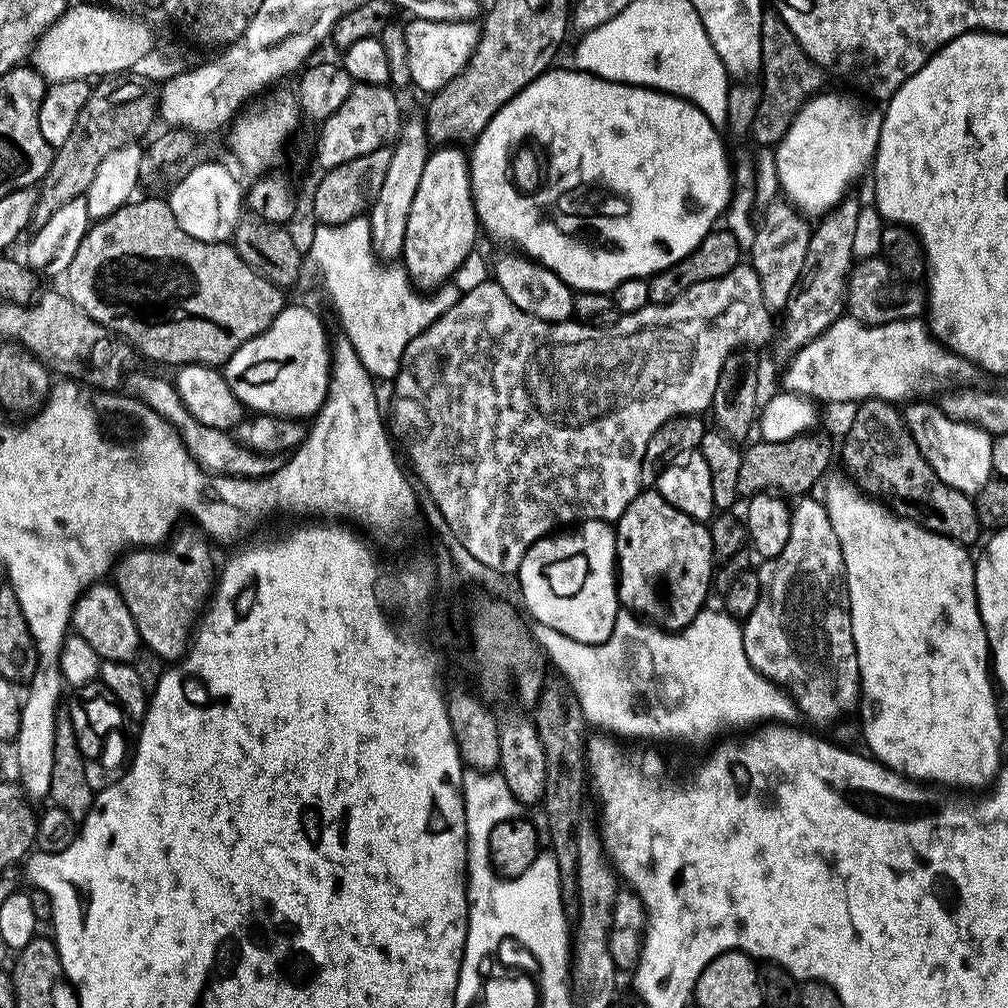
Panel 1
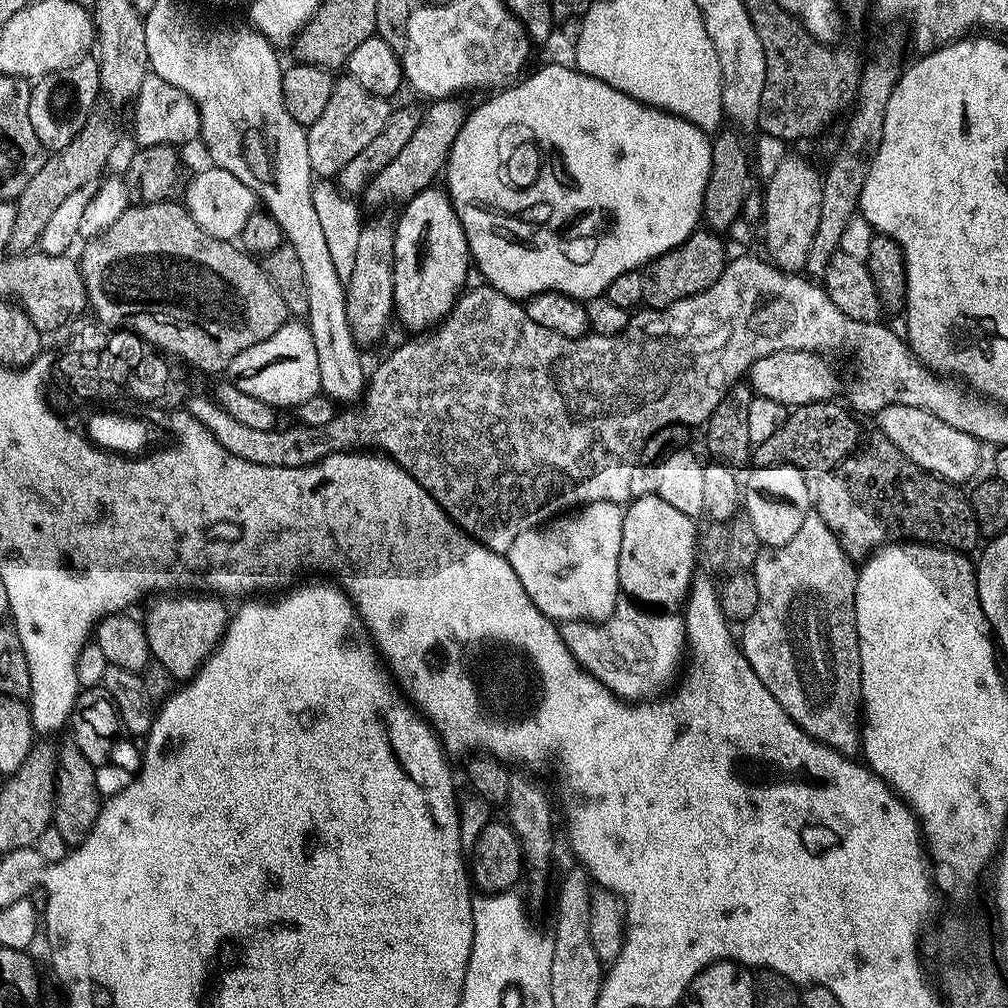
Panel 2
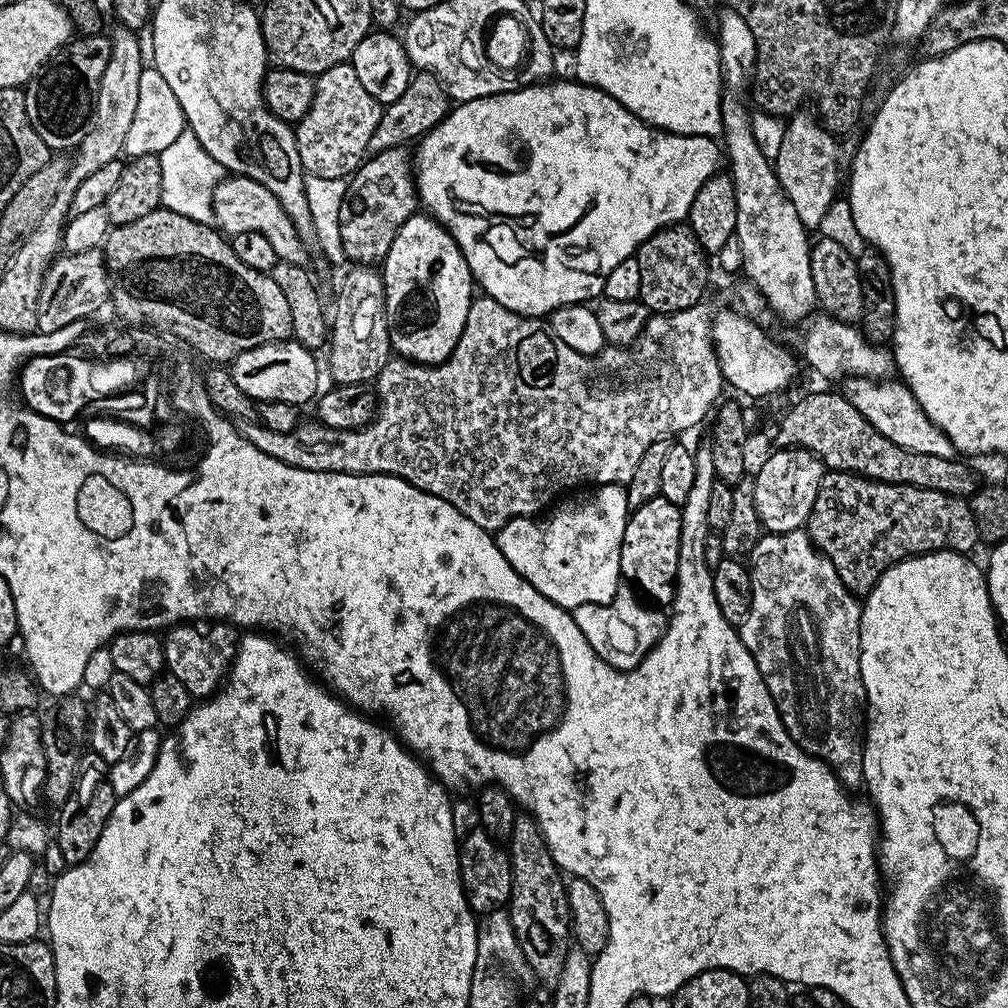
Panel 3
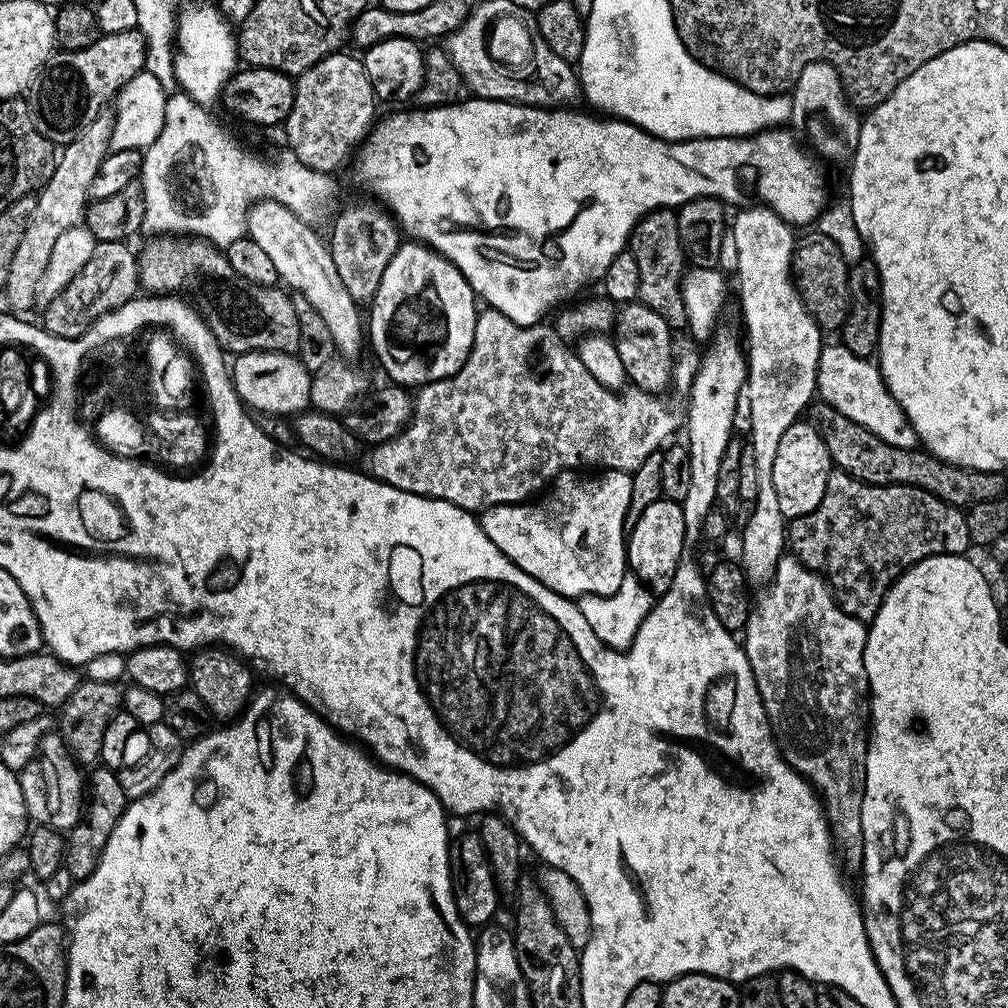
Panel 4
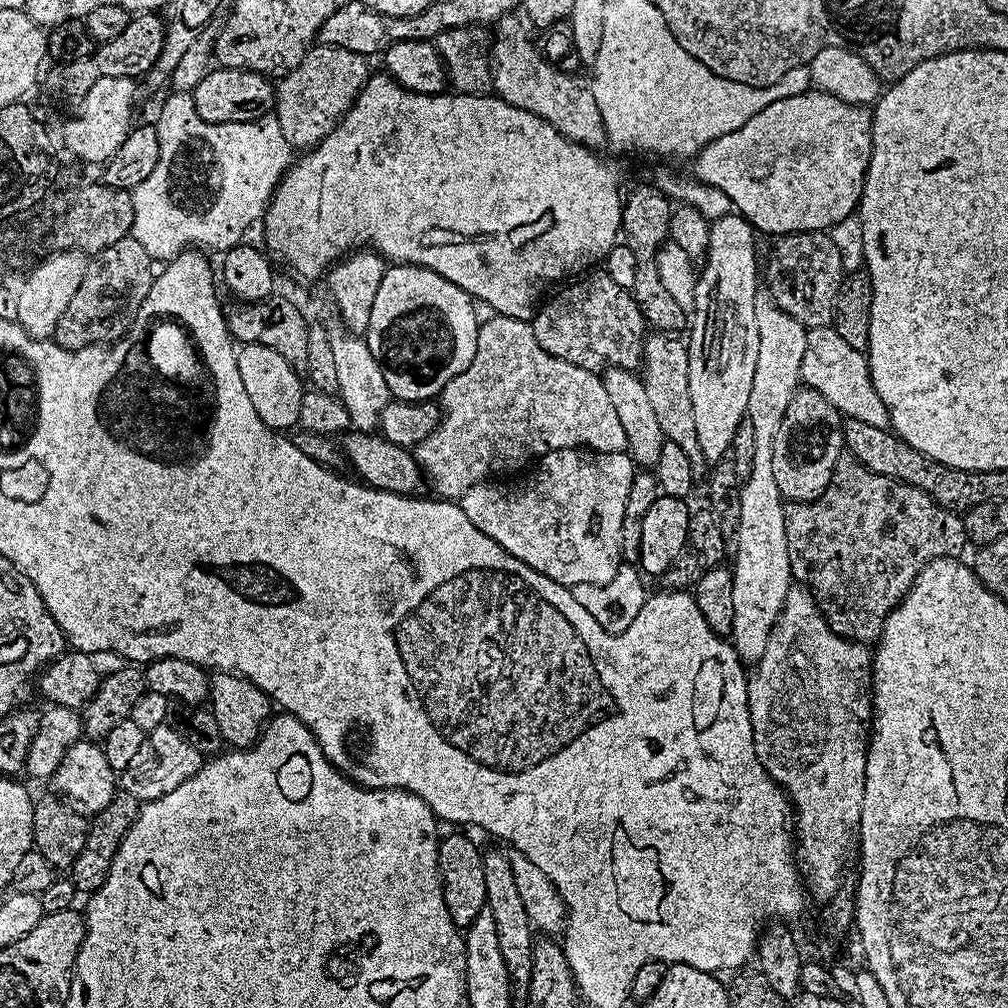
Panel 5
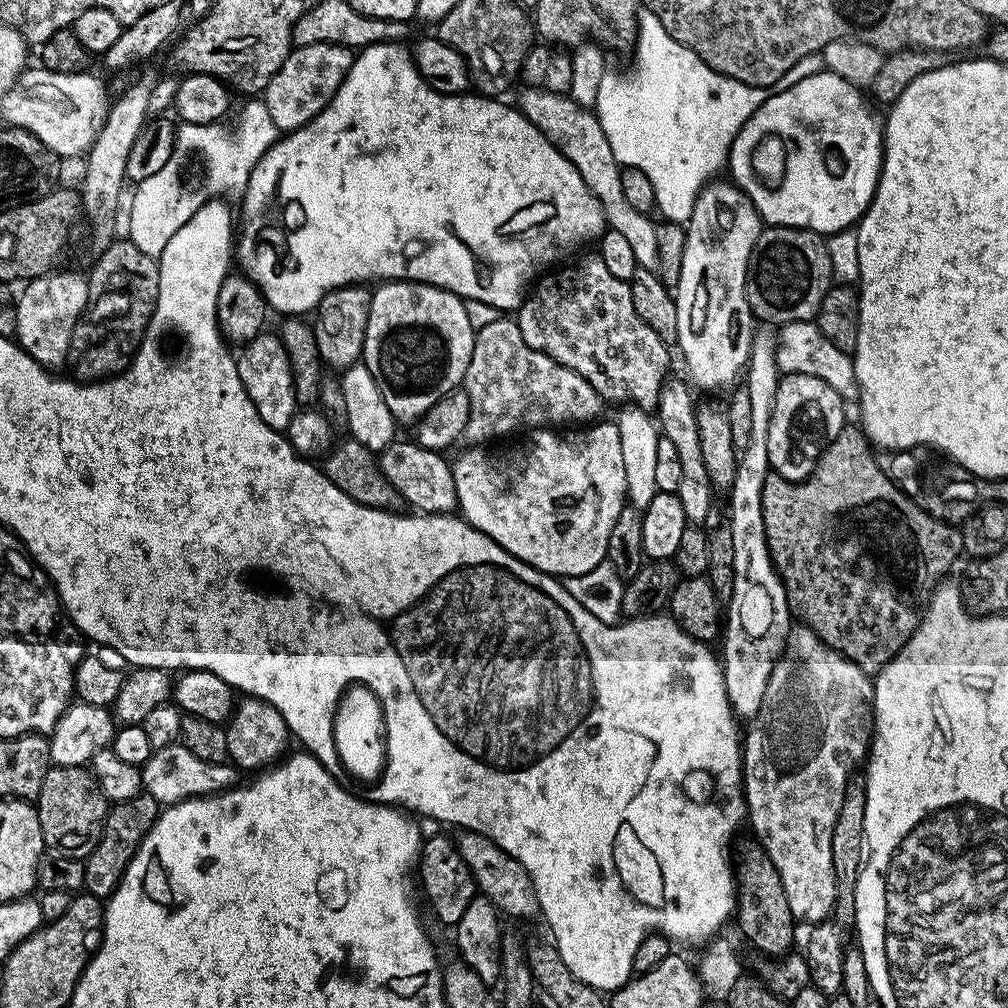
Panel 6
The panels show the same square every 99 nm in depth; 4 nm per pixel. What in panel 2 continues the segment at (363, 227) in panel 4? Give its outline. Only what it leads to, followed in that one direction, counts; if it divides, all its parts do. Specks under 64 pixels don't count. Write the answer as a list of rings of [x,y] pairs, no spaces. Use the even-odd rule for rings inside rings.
[[[449,98],[447,100],[434,100],[431,101],[427,106],[428,109],[423,109],[420,121],[418,122],[418,126],[414,130],[414,135],[410,137],[410,142],[406,142],[406,146],[402,146],[401,152],[398,154],[398,158],[394,158],[394,162],[390,162],[389,164],[384,167],[384,169],[379,172],[379,174],[376,175],[370,182],[370,186],[367,190],[362,194],[362,200],[365,205],[373,204],[374,207],[376,207],[376,210],[380,210],[383,208],[380,208],[383,206],[383,204],[396,204],[399,205],[401,202],[407,202],[412,199],[413,196],[416,195],[416,193],[421,192],[422,190],[426,190],[427,188],[433,187],[437,183],[438,177],[443,173],[447,163],[448,163],[448,155],[450,154],[450,150],[452,149],[452,146],[454,144],[454,138],[458,138],[458,130],[462,130],[462,126],[464,125],[464,119],[468,117],[469,109],[467,107],[464,108],[464,104],[462,101],[463,99],[460,98]]]

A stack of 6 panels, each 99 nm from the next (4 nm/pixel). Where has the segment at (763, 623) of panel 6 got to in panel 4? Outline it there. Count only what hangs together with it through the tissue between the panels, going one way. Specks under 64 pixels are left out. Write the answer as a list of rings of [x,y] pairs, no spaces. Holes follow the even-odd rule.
[[[744,206],[739,209],[740,212],[736,217],[731,217],[730,220],[730,244],[736,247],[736,280],[740,283],[740,312],[744,315],[744,328],[748,331],[748,344],[746,340],[746,404],[748,400],[748,432],[752,435],[750,445],[754,450],[754,458],[757,460],[757,480],[758,480],[758,496],[753,504],[751,512],[748,513],[747,520],[743,521],[744,537],[740,540],[740,552],[744,555],[742,559],[742,567],[744,575],[748,577],[749,585],[760,586],[767,585],[772,579],[774,570],[778,566],[780,557],[786,552],[786,519],[778,508],[778,496],[775,494],[774,482],[771,480],[771,471],[774,467],[774,458],[778,456],[778,444],[782,439],[782,434],[790,426],[799,421],[805,415],[806,409],[813,403],[816,391],[816,371],[818,370],[818,358],[820,357],[820,349],[822,347],[822,330],[816,324],[816,317],[808,311],[804,305],[804,299],[800,297],[800,292],[796,288],[796,282],[792,278],[792,253],[794,251],[794,243],[792,244],[793,225],[787,224],[786,221],[778,214],[774,214],[774,210],[767,206],[761,208],[748,208],[752,206]]]

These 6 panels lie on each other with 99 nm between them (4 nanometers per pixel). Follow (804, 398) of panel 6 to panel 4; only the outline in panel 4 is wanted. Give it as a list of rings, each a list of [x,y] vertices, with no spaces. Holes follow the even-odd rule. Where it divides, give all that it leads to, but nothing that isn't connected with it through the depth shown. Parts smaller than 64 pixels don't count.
[[[796,421],[785,434],[782,434],[778,444],[778,456],[774,458],[771,480],[778,496],[778,508],[786,520],[802,517],[818,506],[833,468],[825,440],[821,438],[820,432],[813,427],[811,421]]]

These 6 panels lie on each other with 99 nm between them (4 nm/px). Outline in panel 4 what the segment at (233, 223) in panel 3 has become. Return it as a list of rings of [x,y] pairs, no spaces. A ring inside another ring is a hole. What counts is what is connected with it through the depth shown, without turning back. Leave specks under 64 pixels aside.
[[[257,200],[248,210],[248,231],[246,235],[274,262],[274,270],[278,270],[280,280],[293,293],[304,296],[318,314],[322,314],[326,326],[334,338],[337,353],[344,358],[356,358],[360,347],[365,347],[366,336],[362,331],[362,314],[356,310],[358,301],[346,294],[346,286],[342,286],[342,278],[334,266],[334,258],[330,254],[325,237],[319,236],[313,225],[302,222],[298,214],[294,214],[285,204],[278,200]]]

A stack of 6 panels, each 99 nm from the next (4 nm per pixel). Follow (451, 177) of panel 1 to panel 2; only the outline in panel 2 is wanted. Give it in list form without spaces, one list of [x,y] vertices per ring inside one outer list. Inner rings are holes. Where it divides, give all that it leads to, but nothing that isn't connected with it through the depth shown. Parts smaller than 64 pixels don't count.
[[[433,186],[416,193],[403,205],[403,208],[404,213],[396,220],[396,237],[394,238],[394,262],[392,263],[394,316],[397,321],[400,319],[412,331],[409,333],[424,334],[441,323],[455,306],[465,287],[464,279],[468,276],[468,264],[470,268],[470,253],[466,234],[462,230],[462,222],[458,222],[458,214],[443,187]]]

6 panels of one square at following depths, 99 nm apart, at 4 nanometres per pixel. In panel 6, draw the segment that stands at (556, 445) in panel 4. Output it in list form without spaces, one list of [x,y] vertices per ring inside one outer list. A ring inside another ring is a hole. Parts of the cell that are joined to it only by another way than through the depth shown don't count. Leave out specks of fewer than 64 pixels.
[[[512,318],[490,322],[490,326],[476,332],[462,391],[470,398],[470,418],[463,439],[472,446],[487,445],[487,440],[495,436],[508,436],[523,428],[584,426],[599,417],[596,415],[602,407],[600,396],[586,378],[554,362],[545,352],[526,346],[526,338],[522,338],[522,330]]]

